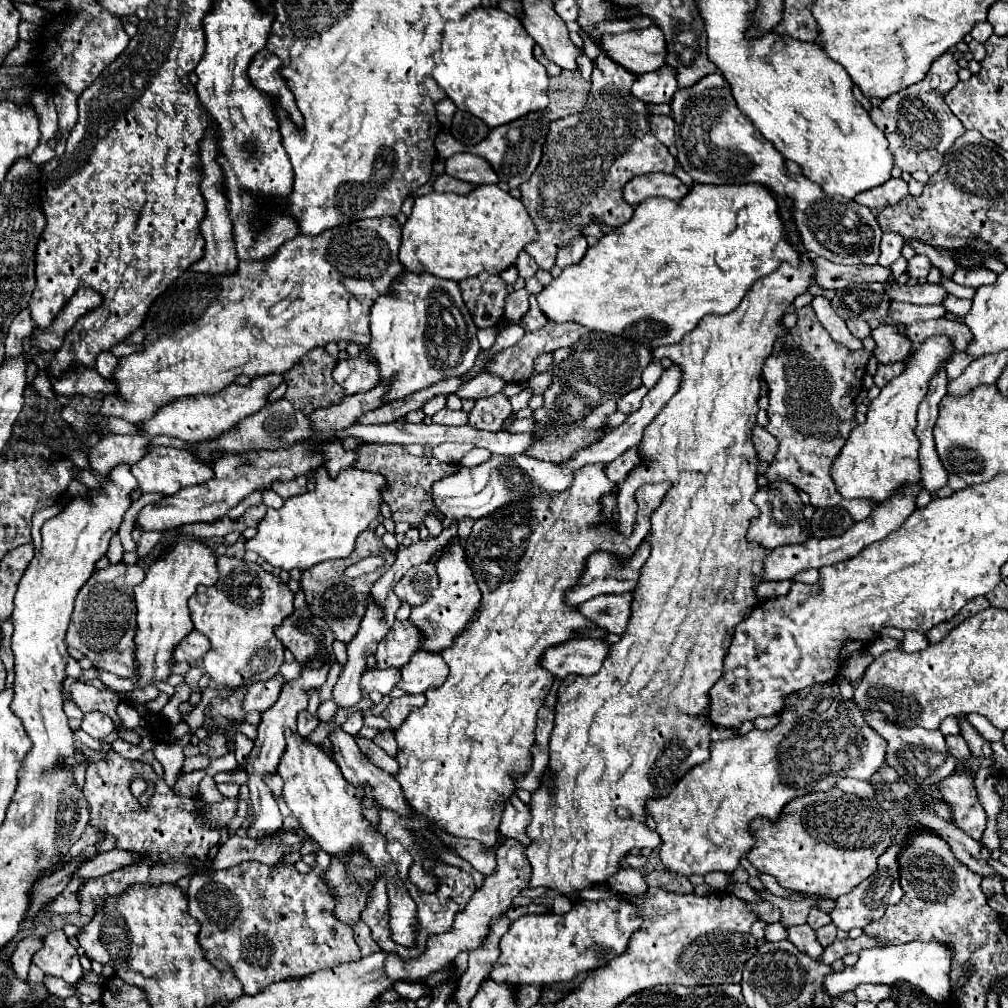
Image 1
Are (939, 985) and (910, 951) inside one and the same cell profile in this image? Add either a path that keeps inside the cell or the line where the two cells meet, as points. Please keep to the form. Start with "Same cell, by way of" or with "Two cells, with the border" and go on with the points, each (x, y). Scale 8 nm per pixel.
Same cell, by way of (918, 964)

